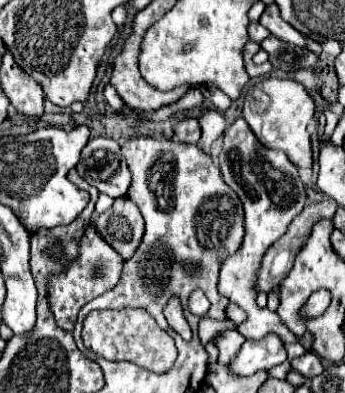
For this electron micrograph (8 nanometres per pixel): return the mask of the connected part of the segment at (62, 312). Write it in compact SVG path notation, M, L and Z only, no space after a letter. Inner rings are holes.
M90 226L86 230L86 236L82 236L78 260L74 264L70 264L70 268L66 268L58 274L52 274L48 281L48 300L52 306L52 312L56 316L56 324L64 330L72 330L80 308L86 302L90 302L92 298L100 296L102 292L114 288L114 284L120 278L122 264L124 264L122 256L118 256L118 252L114 252L114 248L110 248L102 240L102 236L98 236L98 232L94 232L94 226Z

